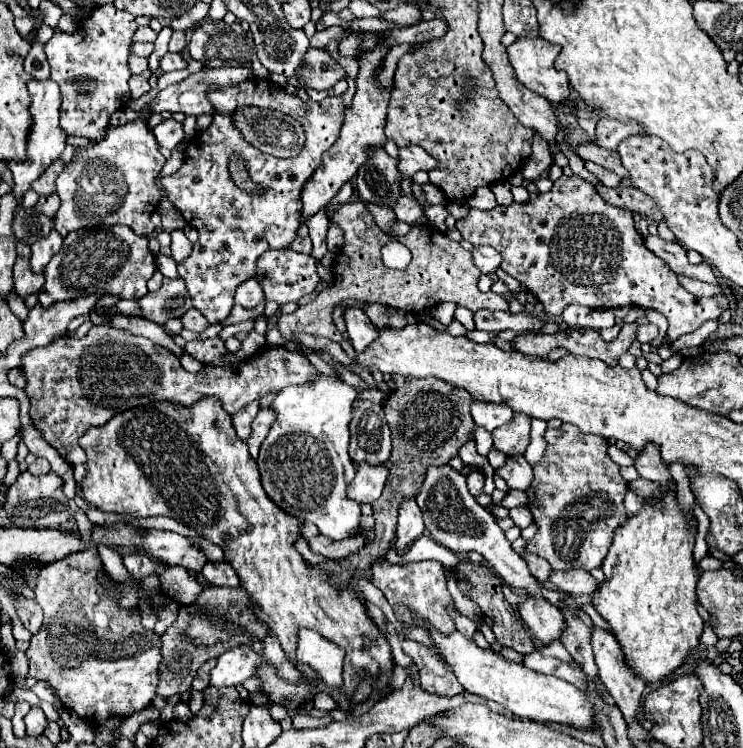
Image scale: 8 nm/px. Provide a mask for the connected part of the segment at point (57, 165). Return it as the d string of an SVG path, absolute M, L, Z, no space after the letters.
M59 158L57 162L53 162L53 166L49 166L49 170L43 174L43 178L37 178L37 182L33 182L33 190L39 196L51 196L55 192L55 180L63 172L63 168L65 168L65 162Z

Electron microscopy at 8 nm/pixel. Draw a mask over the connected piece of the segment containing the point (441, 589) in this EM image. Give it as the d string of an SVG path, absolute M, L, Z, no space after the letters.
M381 558L379 562L375 562L371 566L371 582L385 594L387 602L391 604L391 608L395 610L395 614L401 622L413 624L413 622L409 622L409 614L405 614L405 610L401 610L401 606L409 606L409 608L417 610L417 614L421 614L421 618L425 618L425 622L433 622L433 626L437 626L437 630L441 630L445 634L449 634L449 630L455 630L455 624L445 610L445 606L453 604L453 600L445 586L445 570L439 562L389 564L389 562L385 562L385 558Z

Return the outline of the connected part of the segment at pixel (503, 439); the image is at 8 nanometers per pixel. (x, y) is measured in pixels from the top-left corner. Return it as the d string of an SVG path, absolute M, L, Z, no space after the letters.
M515 412L511 422L491 432L493 446L507 456L525 454L525 448L529 446L529 426L531 426L531 418L523 412Z

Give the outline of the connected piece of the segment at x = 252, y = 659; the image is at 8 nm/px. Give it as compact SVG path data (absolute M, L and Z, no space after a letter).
M245 646L225 650L217 658L217 664L209 674L209 682L215 688L237 686L253 676L253 666L257 666L257 654L245 650Z

